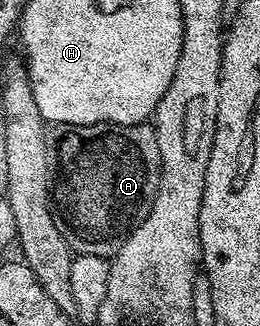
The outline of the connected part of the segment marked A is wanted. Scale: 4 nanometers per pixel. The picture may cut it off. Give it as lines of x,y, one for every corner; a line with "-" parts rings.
153,124
54,125
46,134
46,154
50,168
50,204
60,235
64,235
75,254
113,258
135,227
144,223
158,194
162,160

